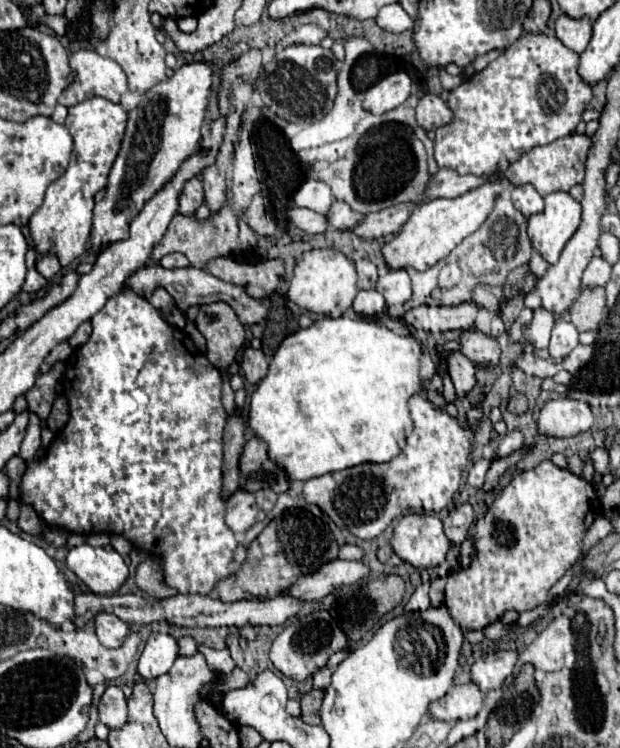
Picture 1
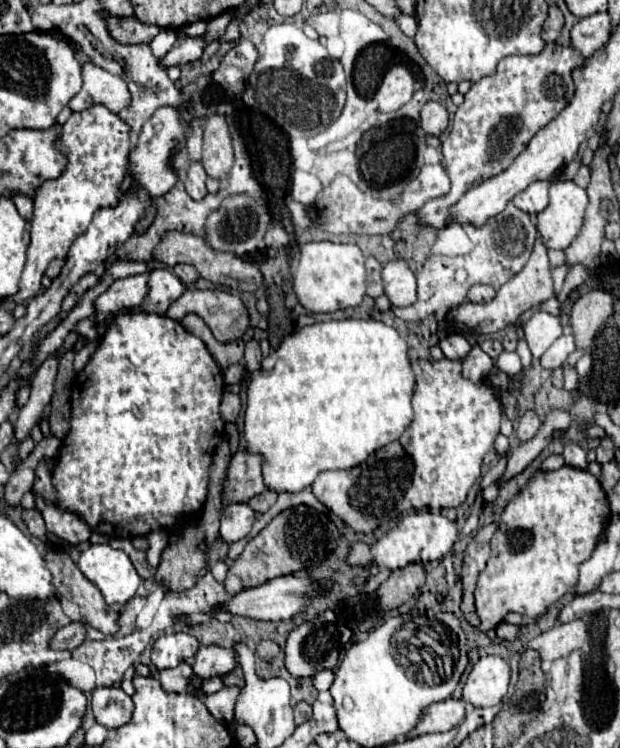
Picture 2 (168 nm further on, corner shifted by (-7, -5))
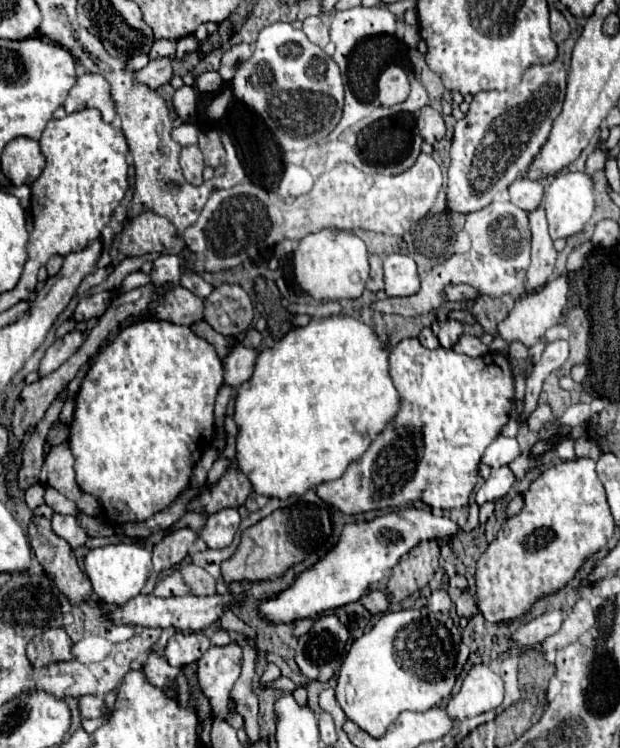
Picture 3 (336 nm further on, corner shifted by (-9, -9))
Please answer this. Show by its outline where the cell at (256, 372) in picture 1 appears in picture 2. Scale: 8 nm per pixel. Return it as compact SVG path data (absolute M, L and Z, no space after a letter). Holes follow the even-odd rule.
M251 339L245 345L245 367L247 367L247 371L255 371L255 369L259 369L259 363L261 363L259 343L255 339Z

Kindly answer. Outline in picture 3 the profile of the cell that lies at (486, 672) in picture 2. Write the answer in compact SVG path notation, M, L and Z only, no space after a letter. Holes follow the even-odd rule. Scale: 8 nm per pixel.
M475 665L463 681L461 691L449 701L447 713L453 719L467 719L497 709L503 703L505 685L499 673L487 665Z

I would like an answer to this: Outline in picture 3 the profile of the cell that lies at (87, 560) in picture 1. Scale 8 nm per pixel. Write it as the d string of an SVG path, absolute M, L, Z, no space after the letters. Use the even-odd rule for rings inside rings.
M117 543L91 549L85 557L85 573L91 579L95 595L107 605L125 605L131 597L139 595L147 577L151 575L151 551L133 543Z

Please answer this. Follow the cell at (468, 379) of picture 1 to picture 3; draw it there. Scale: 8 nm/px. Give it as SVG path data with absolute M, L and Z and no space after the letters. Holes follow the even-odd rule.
M449 318L445 321L435 319L431 325L431 329L439 337L441 347L445 347L445 349L451 349L459 341L459 337L463 335L463 325L459 321Z

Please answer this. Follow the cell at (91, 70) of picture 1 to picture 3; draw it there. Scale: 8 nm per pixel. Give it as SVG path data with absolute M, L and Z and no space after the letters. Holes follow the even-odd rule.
M85 73L77 79L77 83L69 91L69 97L65 99L63 107L67 113L73 113L73 111L79 111L85 107L95 107L101 111L101 115L107 123L111 123L117 115L115 101L111 97L111 87L109 87L107 79L101 75L93 75L93 73Z

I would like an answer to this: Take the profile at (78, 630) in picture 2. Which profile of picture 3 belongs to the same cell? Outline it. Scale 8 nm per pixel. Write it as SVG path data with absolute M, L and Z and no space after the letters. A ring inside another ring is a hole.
M49 629L39 637L33 637L27 647L27 655L35 667L49 665L53 661L69 661L73 659L71 653L73 641L65 633L65 629Z

